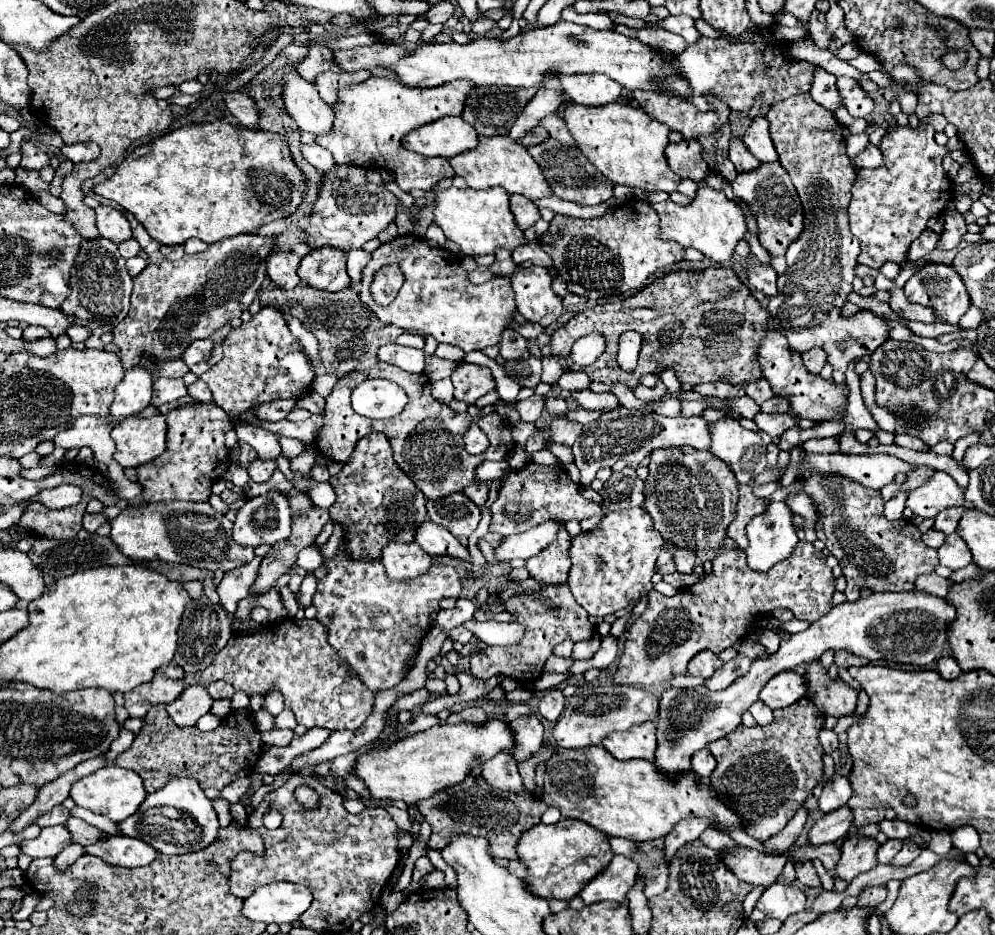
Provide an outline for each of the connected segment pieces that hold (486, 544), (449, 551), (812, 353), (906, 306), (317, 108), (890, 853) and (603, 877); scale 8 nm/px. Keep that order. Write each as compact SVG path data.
M487 534L487 536L483 536L483 538L477 542L479 550L483 552L483 556L487 558L489 564L495 564L495 560L493 560L493 548L497 546L497 544L495 544L495 542L497 542L495 538L499 538L499 536L495 536L495 534Z
M425 520L425 524L421 524L415 542L429 556L453 556L459 560L469 560L469 550L445 526L433 524L431 520Z
M811 348L811 350L803 352L801 356L803 356L805 368L807 368L811 374L819 374L819 370L825 366L825 360L827 360L827 354L825 354L821 348Z
M903 288L889 290L889 294L891 294L891 298L889 298L889 306L891 306L893 312L897 312L899 316L909 318L909 320L919 320L919 322L935 322L933 308L925 308L925 306L911 304L911 302L905 298Z
M289 74L283 78L283 108L289 118L311 134L329 132L333 126L333 110L325 104L311 82L303 80L299 74Z
M887 840L885 844L881 844L879 850L877 850L879 864L889 864L893 860L893 856L901 850L901 846L903 846L901 840Z
M613 856L609 866L603 868L593 880L589 880L579 896L587 906L603 900L623 902L635 884L635 874L637 864L633 864L633 860L625 856Z

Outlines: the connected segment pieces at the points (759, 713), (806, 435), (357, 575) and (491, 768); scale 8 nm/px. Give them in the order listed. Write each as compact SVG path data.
M755 702L755 704L749 708L749 712L753 714L753 718L757 720L759 726L765 726L765 724L769 724L769 722L773 720L773 712L771 712L769 708L765 708L765 704L761 704L761 702Z
M795 426L795 428L787 430L787 432L779 438L779 448L785 450L785 452L791 452L795 446L801 446L801 444L803 444L805 440L809 440L811 436L813 436L811 432L807 432L807 430Z
M345 544L339 548L337 558L333 558L333 560L325 560L323 564L329 568L329 574L327 574L323 580L317 582L317 592L315 592L315 596L313 596L313 606L317 608L317 620L329 630L329 644L339 652L339 656L341 656L343 660L349 662L349 668L355 670L355 672L361 676L361 680L363 680L371 690L387 690L387 688L393 688L395 684L399 684L399 682L403 680L403 672L405 672L405 666L407 666L409 656L411 656L413 652L417 652L421 638L429 632L429 626L431 626L431 624L429 624L429 616L431 616L431 612L435 612L435 610L439 608L437 602L439 602L441 598L447 598L447 596L453 596L453 598L459 596L459 592L461 592L459 574L457 574L451 566L431 566L429 572L425 572L425 574L419 576L417 580L397 582L397 584L393 584L393 582L385 576L385 568L383 568L381 562L353 562L353 560L349 560L347 554L345 554Z
M499 752L497 756L493 756L491 760L487 760L483 764L481 774L487 780L487 784L493 784L493 788L497 788L497 790L509 790L509 792L523 790L517 762L511 754Z

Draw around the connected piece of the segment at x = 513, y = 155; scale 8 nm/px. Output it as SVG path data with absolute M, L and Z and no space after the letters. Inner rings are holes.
M479 136L477 148L449 158L449 164L453 166L455 176L465 178L465 182L475 190L501 186L509 194L523 194L529 200L549 196L549 184L545 184L541 168L537 168L537 162L529 156L527 148L519 142L513 142L509 136Z

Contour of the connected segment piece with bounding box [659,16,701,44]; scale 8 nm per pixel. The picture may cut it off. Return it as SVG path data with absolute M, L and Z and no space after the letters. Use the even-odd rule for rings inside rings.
M669 16L665 20L659 22L663 28L667 28L669 32L675 32L679 36L683 36L687 40L687 44L693 44L695 40L701 38L701 34L695 28L695 20L689 20L687 16Z

